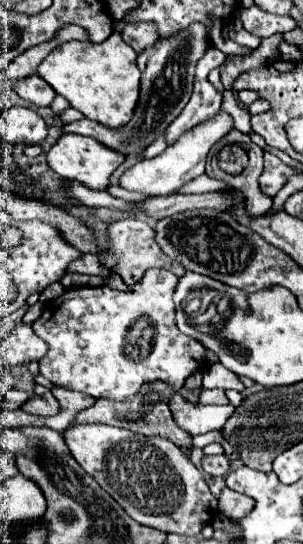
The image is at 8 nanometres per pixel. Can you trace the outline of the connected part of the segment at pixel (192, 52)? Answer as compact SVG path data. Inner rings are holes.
M191 23L189 27L177 31L175 35L159 39L155 45L147 47L137 57L137 67L141 71L141 97L139 97L139 105L135 107L133 119L123 129L111 131L95 121L79 119L73 123L65 123L61 127L61 133L91 135L97 141L101 141L103 145L107 145L123 155L133 155L133 153L143 151L171 125L171 121L175 121L179 117L179 113L187 105L191 91L193 91L197 61L205 55L207 47L209 47L207 27L203 23Z

